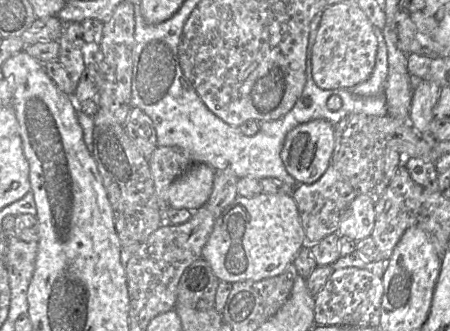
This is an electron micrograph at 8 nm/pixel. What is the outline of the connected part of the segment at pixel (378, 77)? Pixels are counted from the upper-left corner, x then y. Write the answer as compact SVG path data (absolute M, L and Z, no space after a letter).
M374 27L378 40L378 49L374 69L365 82L349 88L352 93L361 96L385 95L385 84L388 77L388 52L382 29Z

